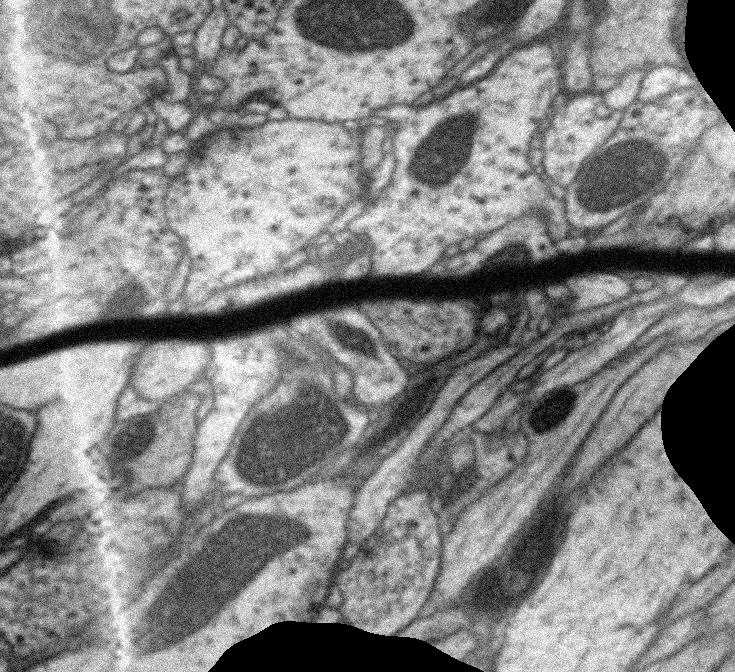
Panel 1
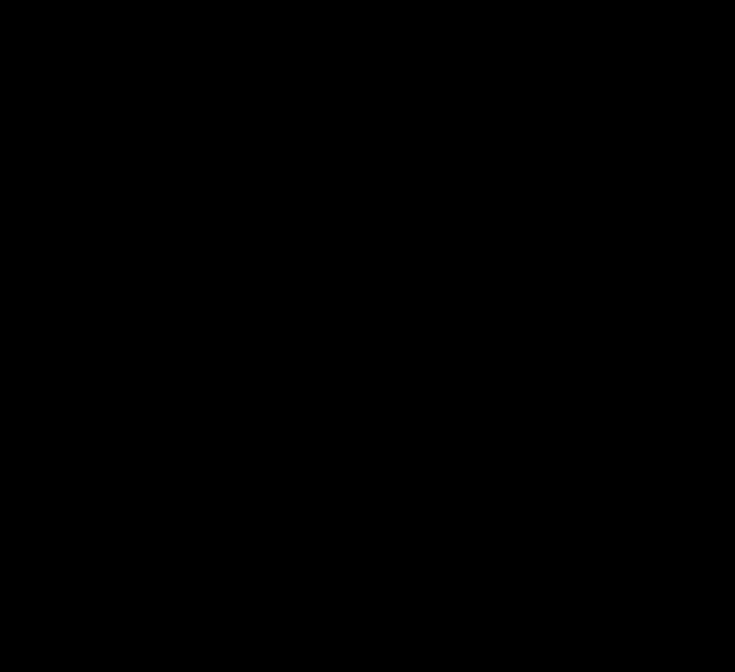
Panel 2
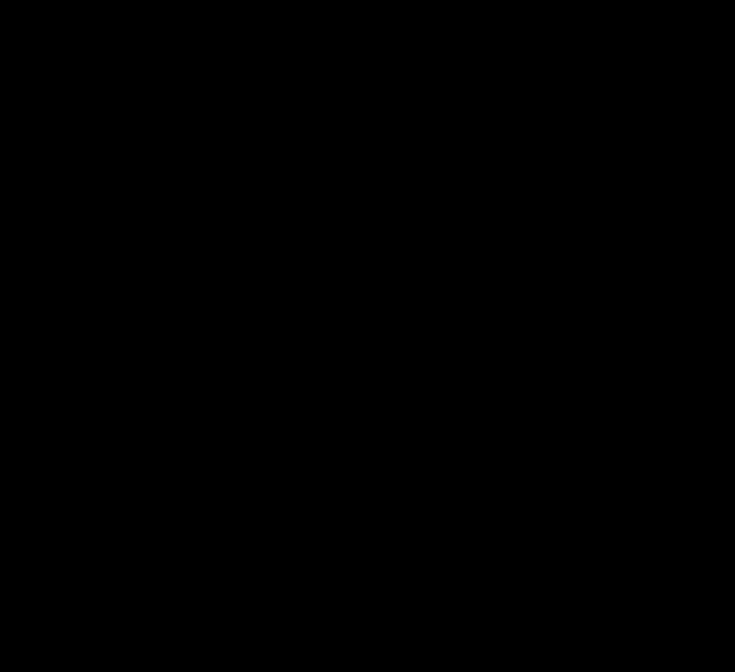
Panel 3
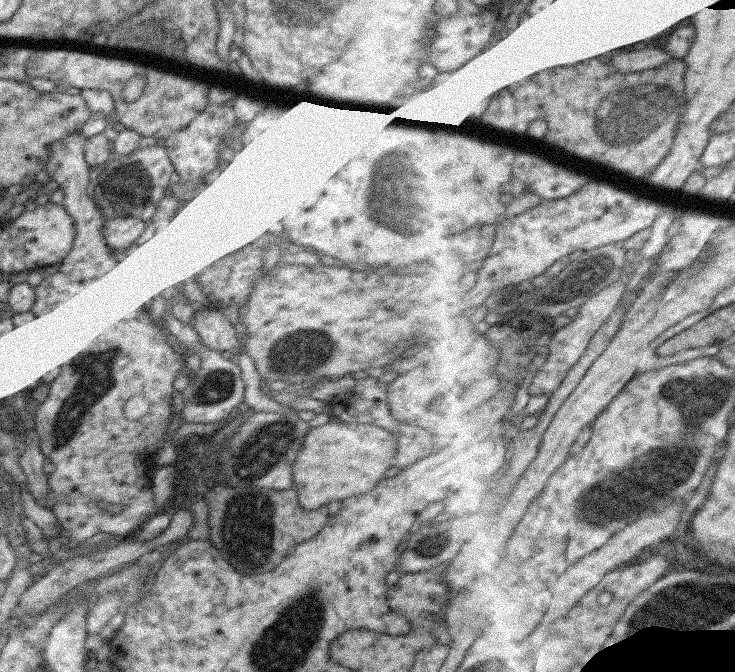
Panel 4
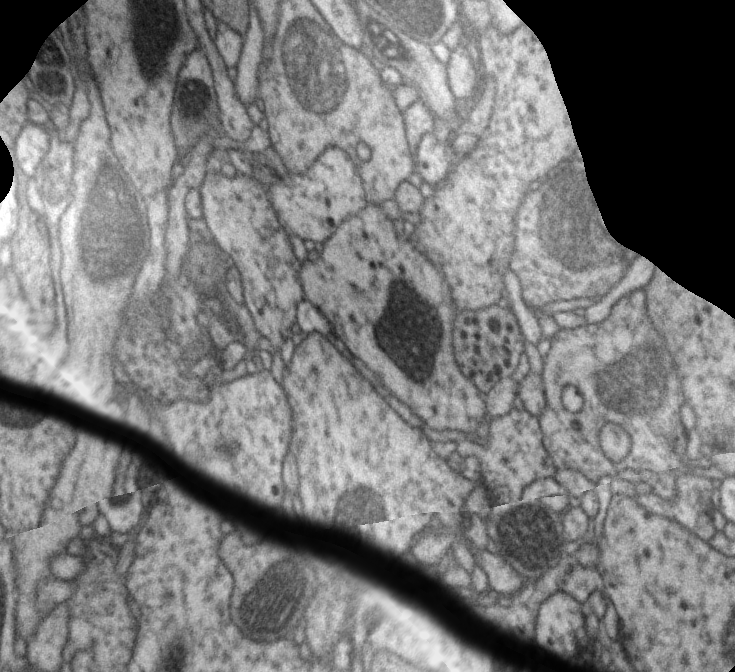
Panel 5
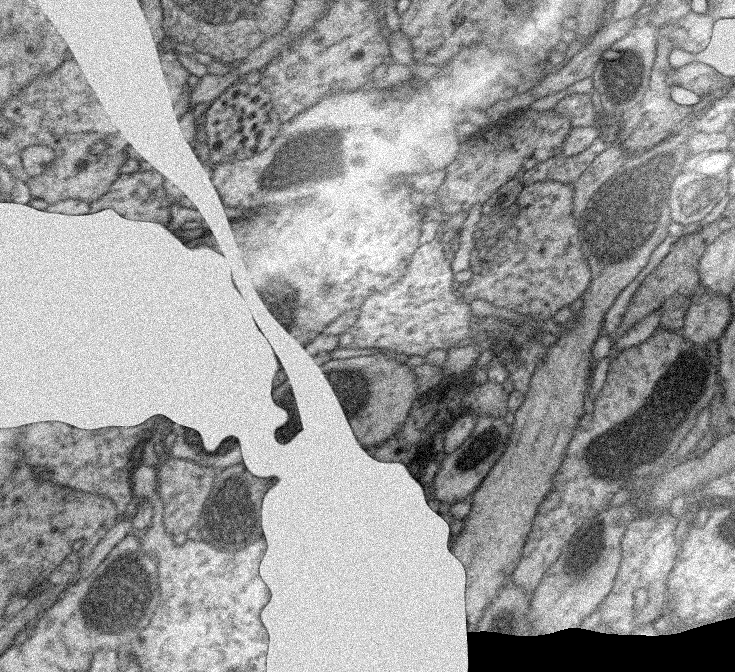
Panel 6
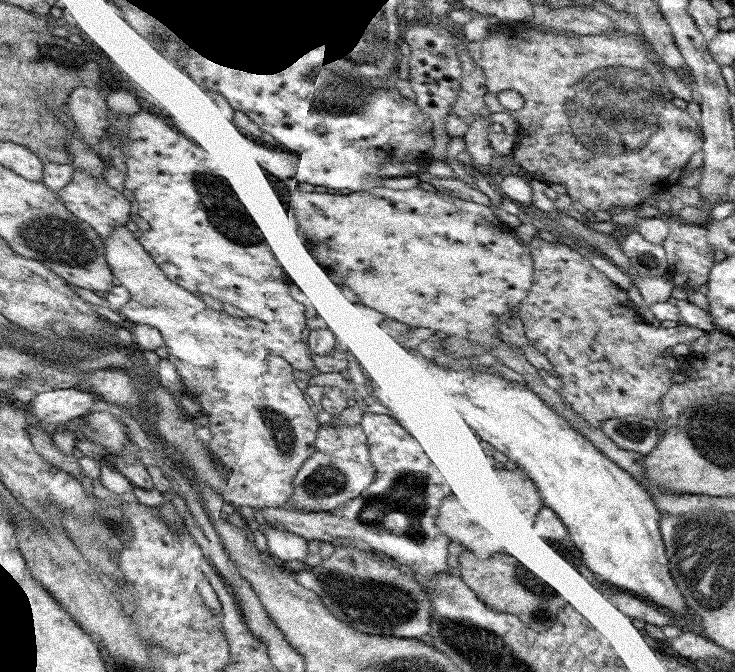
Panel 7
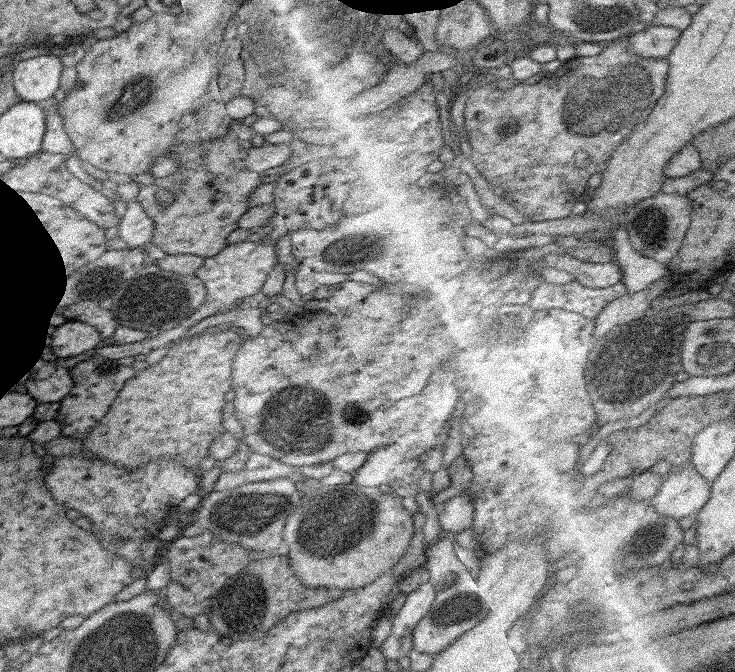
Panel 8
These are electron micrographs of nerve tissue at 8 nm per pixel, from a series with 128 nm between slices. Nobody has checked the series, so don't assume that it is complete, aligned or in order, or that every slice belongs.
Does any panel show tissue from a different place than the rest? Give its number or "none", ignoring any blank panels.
none

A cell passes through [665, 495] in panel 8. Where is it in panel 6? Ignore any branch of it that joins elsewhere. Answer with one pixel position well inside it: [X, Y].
[707, 318]

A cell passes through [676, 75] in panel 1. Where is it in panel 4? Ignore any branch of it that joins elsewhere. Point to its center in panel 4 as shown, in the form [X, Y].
[721, 149]

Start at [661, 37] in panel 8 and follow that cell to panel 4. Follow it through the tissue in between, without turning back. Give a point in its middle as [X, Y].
[647, 58]

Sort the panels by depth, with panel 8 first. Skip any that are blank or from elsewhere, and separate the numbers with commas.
8, 6, 5, 4, 7, 1

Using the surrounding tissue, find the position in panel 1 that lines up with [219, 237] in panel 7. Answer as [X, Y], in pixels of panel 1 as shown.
[455, 182]

